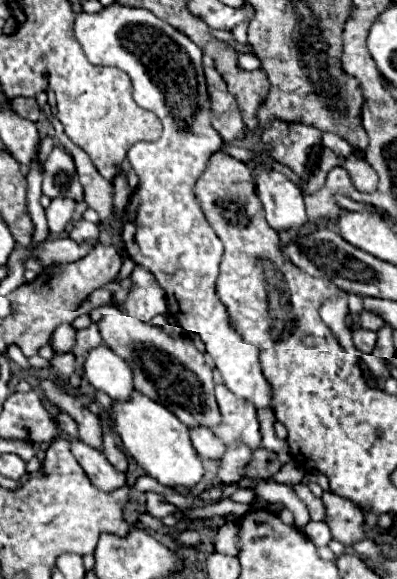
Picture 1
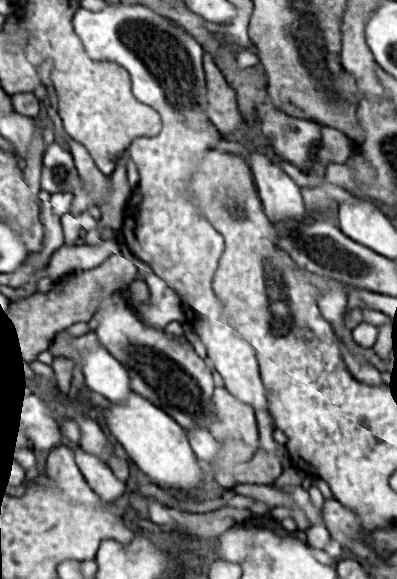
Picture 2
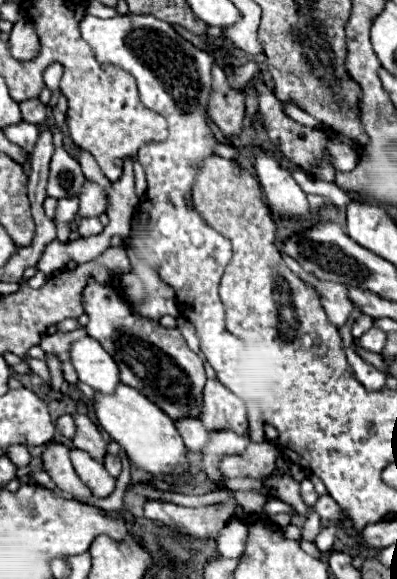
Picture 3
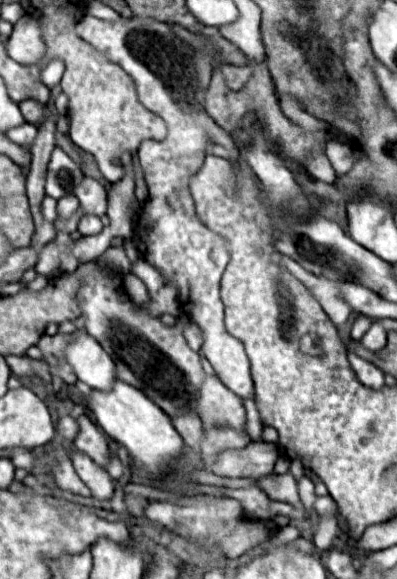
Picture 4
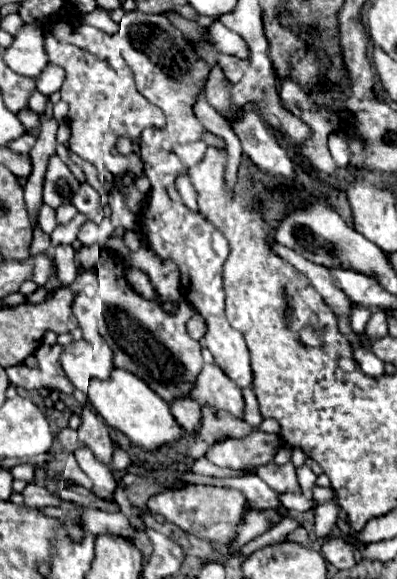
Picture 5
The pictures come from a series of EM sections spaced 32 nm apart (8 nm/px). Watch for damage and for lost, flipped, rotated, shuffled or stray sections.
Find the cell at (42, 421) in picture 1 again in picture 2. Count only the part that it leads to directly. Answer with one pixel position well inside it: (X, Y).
(26, 423)

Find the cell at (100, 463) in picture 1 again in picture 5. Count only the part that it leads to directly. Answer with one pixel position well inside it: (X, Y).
(104, 483)

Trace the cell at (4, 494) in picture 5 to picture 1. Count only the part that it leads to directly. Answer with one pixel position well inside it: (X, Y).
(12, 466)

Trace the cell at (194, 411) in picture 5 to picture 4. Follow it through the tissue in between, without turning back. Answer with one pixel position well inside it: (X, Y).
(191, 428)

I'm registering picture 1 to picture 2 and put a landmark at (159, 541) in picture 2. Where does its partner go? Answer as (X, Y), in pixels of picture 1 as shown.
(159, 536)

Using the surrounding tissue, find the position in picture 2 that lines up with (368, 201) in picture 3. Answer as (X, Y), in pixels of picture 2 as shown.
(361, 195)

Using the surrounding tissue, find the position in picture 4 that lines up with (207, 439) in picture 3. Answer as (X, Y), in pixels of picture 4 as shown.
(207, 439)

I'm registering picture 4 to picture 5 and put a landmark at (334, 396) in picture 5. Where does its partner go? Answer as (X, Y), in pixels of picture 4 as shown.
(333, 406)

